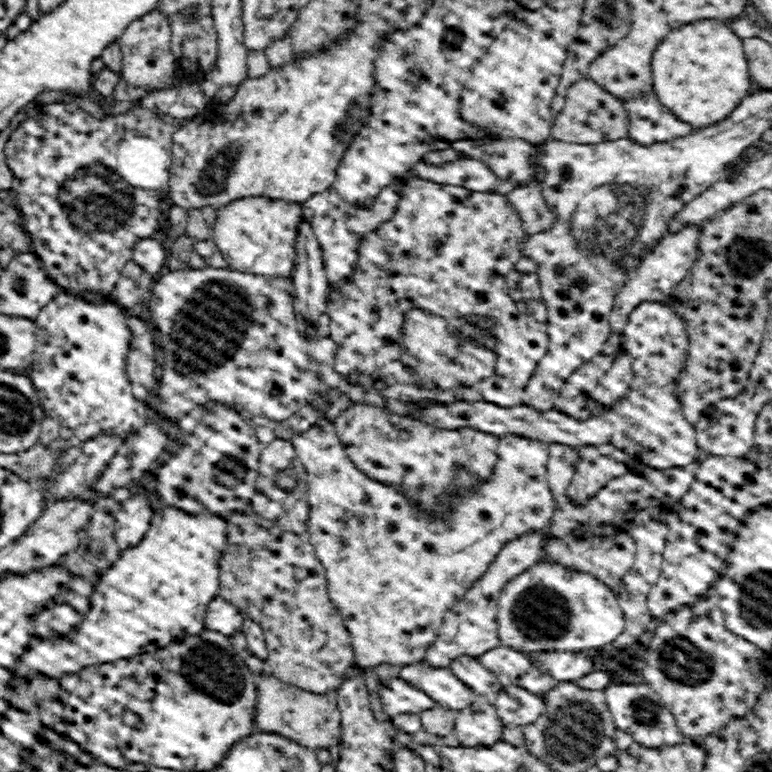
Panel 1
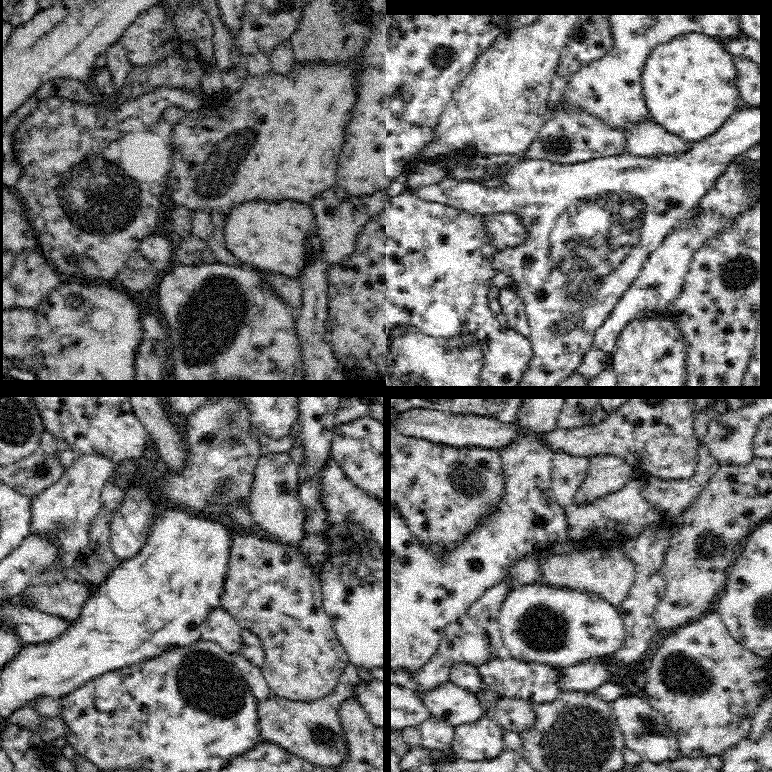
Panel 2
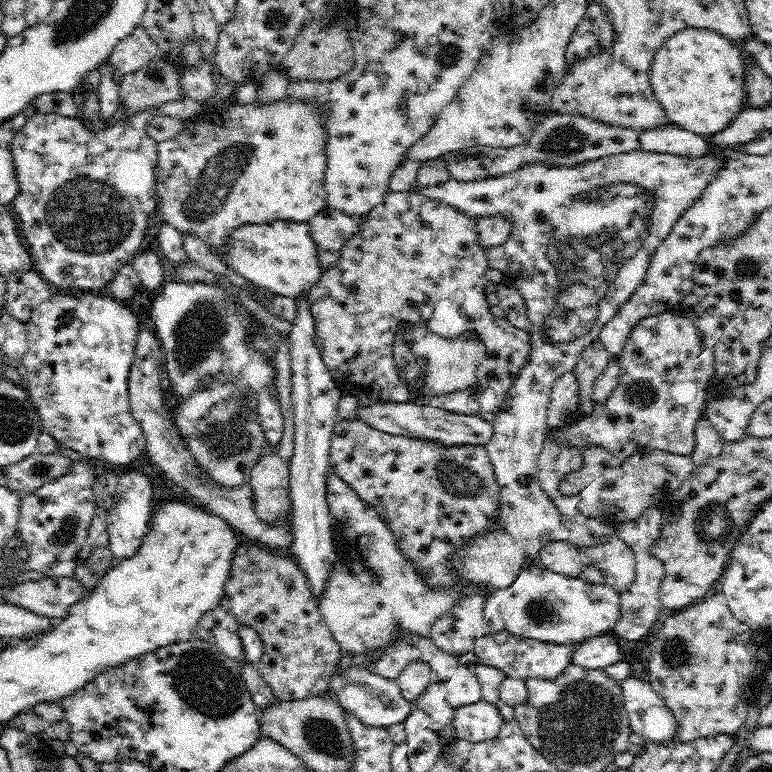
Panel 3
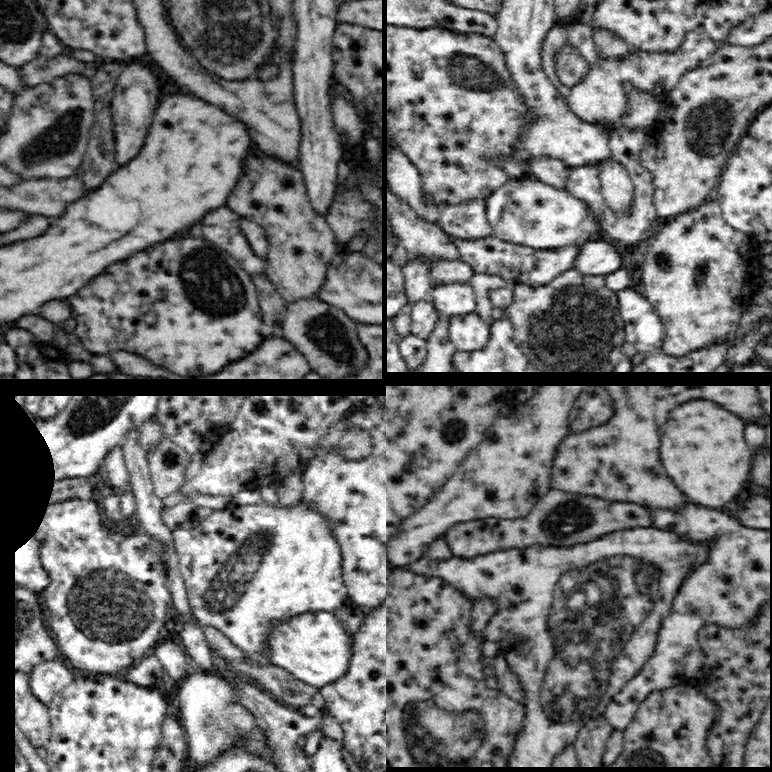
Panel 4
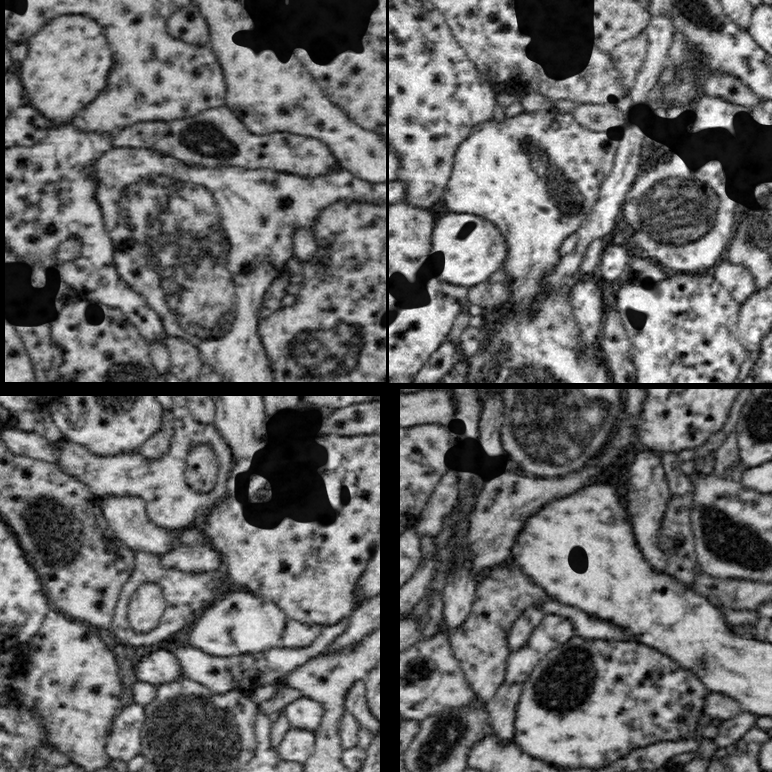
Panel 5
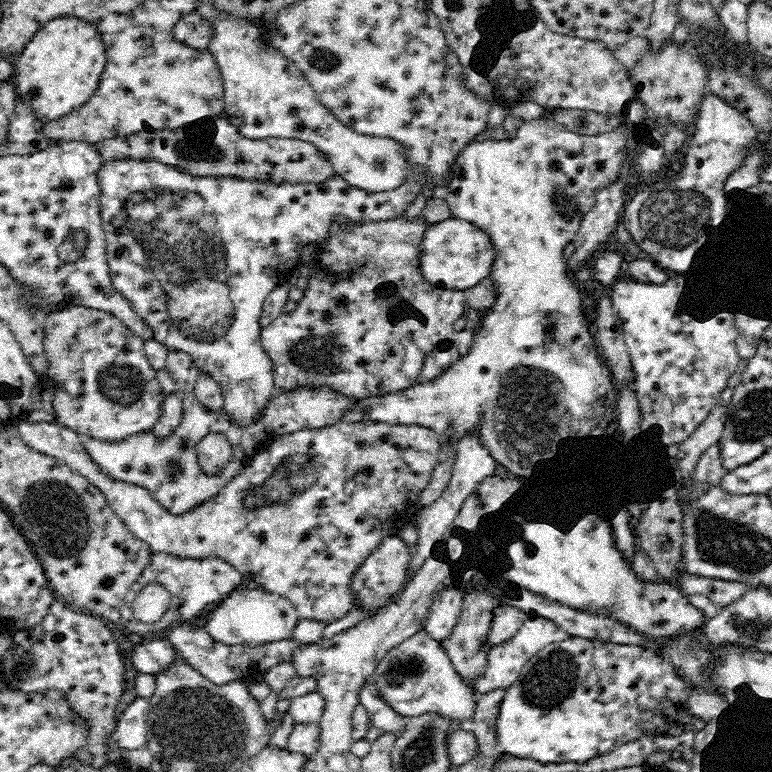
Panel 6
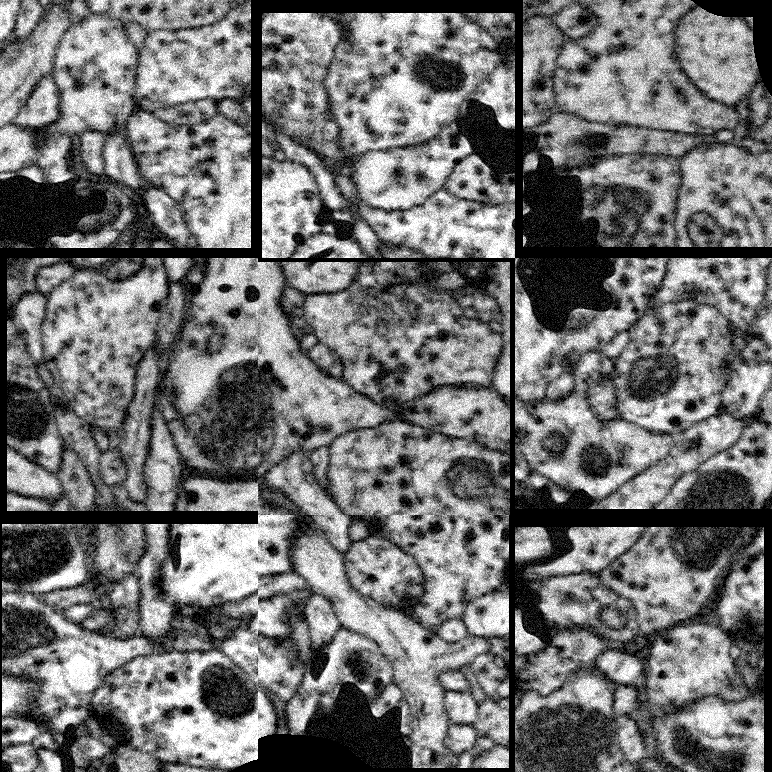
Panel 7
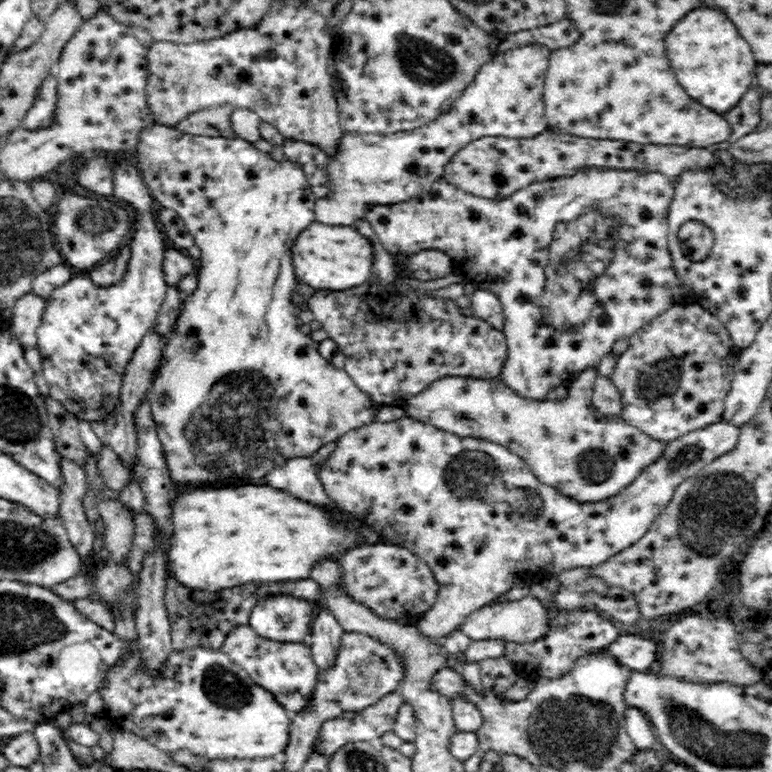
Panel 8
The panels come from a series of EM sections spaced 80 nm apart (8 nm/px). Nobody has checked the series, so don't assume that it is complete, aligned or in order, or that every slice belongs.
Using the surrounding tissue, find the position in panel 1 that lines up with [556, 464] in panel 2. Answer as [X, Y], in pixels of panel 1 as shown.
[551, 452]

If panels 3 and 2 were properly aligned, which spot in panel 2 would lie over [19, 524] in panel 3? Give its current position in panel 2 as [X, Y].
[23, 525]

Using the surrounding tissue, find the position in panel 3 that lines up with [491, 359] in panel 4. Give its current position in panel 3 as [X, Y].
[497, 751]

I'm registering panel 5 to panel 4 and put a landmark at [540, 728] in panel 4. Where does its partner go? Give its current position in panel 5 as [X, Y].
[232, 342]

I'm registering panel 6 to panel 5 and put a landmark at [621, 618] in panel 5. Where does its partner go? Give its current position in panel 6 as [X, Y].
[608, 616]

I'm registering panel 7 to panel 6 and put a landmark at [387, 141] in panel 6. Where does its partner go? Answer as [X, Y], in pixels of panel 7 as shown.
[388, 153]

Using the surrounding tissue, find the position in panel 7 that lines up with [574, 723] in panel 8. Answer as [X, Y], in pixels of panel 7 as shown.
[566, 735]

